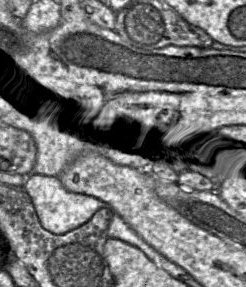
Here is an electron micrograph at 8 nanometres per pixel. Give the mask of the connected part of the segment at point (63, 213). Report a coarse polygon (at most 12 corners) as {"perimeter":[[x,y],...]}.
{"perimeter":[[27,176],[23,189],[42,227],[62,235],[100,208],[58,176]]}

